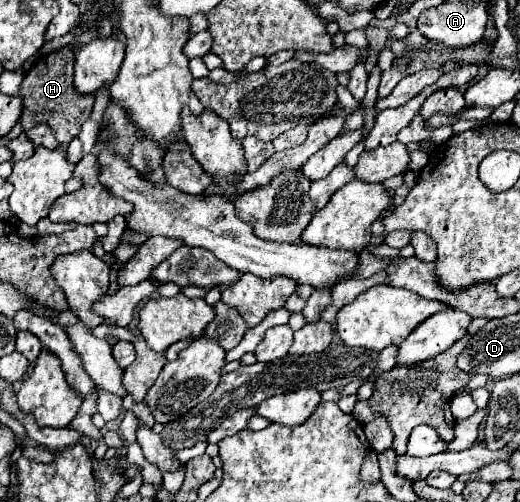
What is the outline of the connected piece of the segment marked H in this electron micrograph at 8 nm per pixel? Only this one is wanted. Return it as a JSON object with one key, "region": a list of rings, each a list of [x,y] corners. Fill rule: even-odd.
{"region":[[[61,48],[57,52],[51,52],[37,60],[37,64],[25,74],[21,82],[21,100],[23,100],[23,114],[21,114],[21,126],[23,130],[31,130],[37,124],[49,124],[51,130],[61,138],[61,146],[67,146],[81,130],[83,122],[89,120],[95,96],[79,96],[73,88],[73,48]]]}

